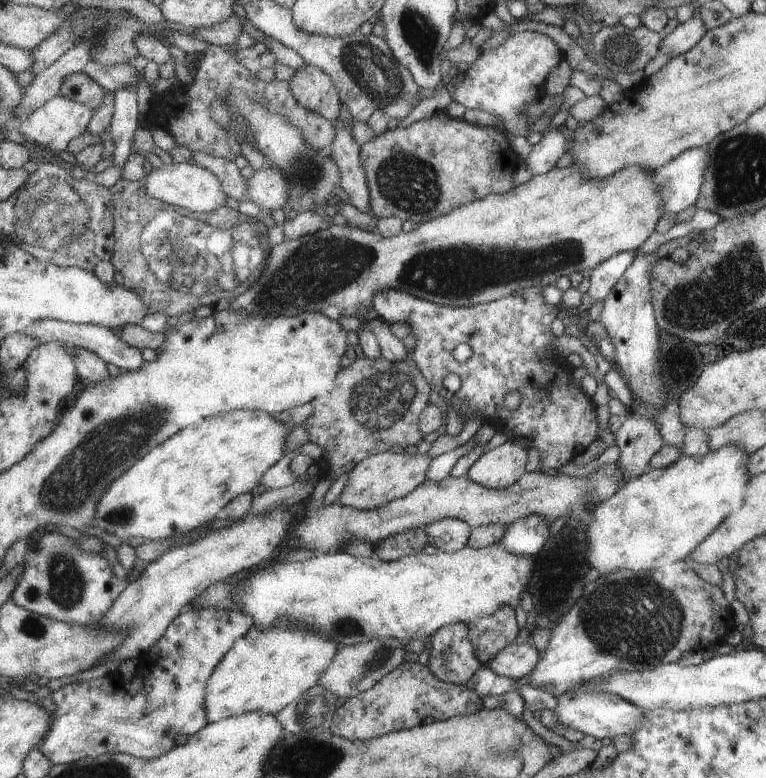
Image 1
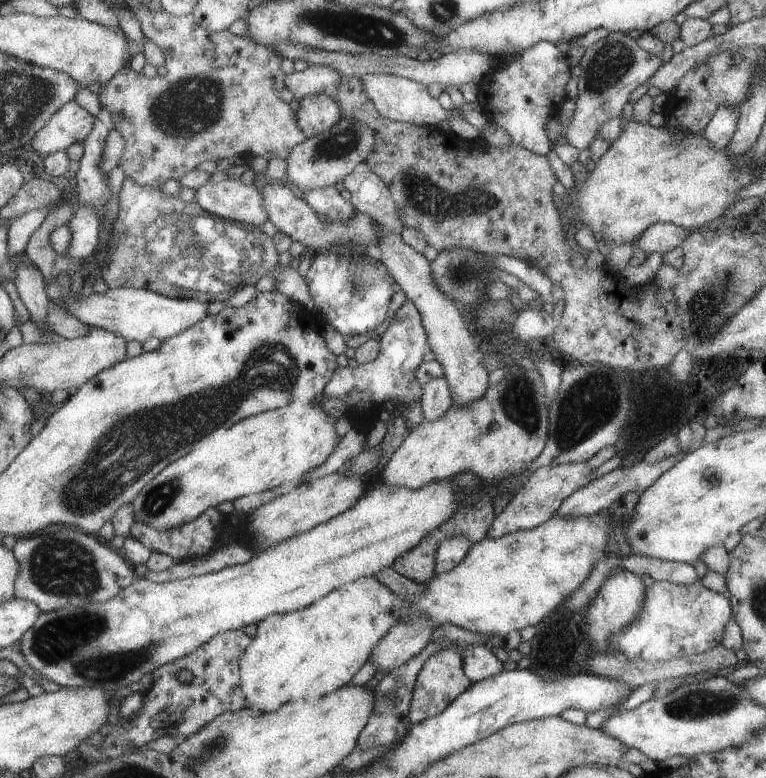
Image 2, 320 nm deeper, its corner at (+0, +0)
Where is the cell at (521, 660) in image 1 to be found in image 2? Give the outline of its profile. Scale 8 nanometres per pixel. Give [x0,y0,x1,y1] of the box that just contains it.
[461,645,502,682]

